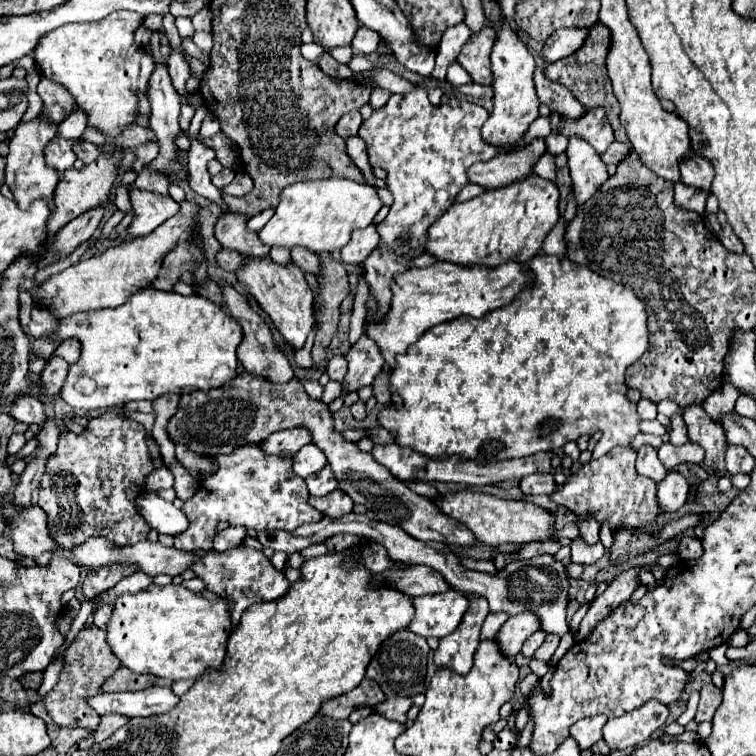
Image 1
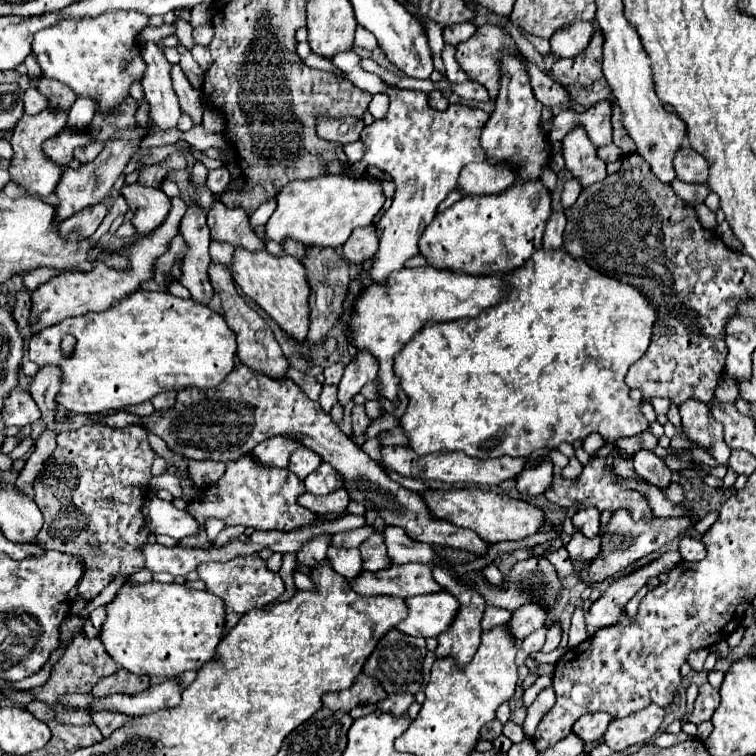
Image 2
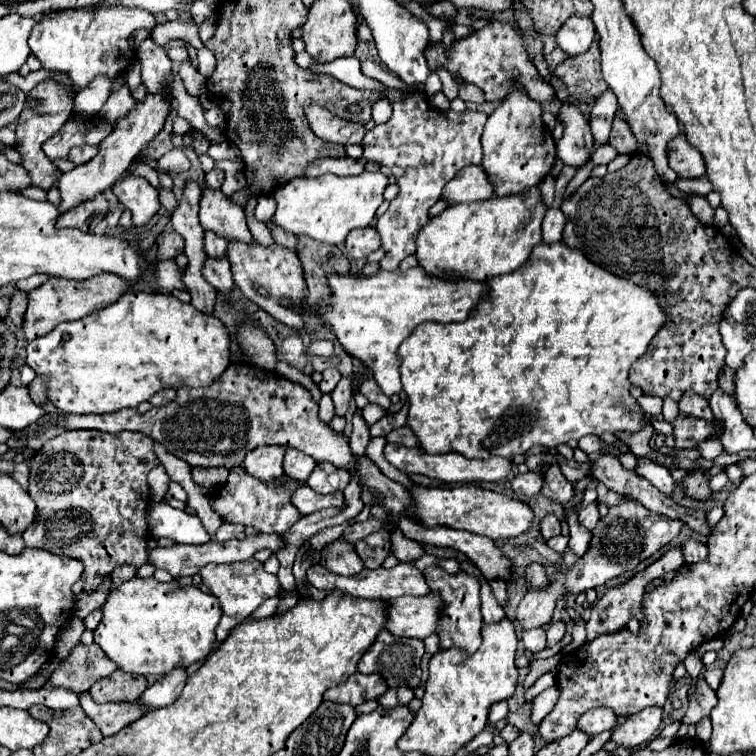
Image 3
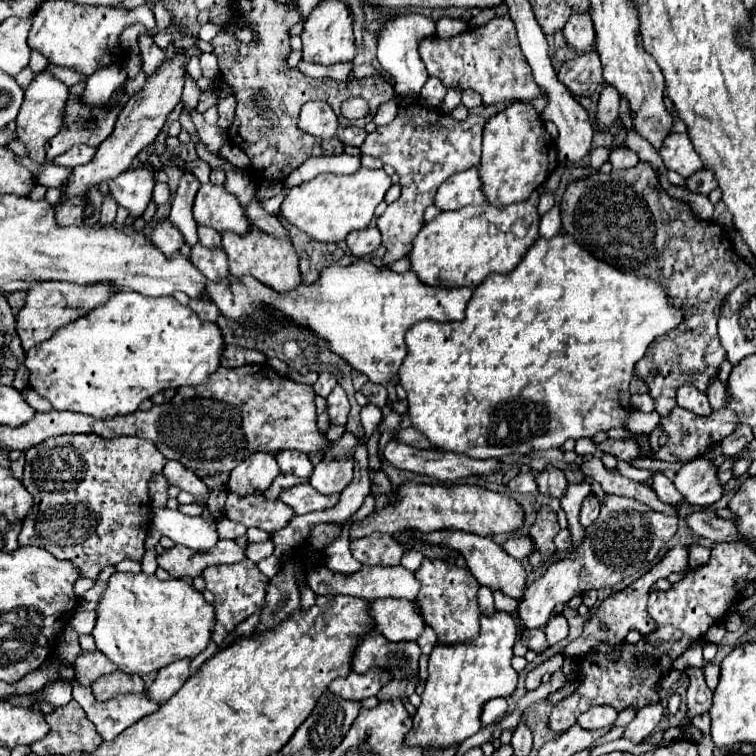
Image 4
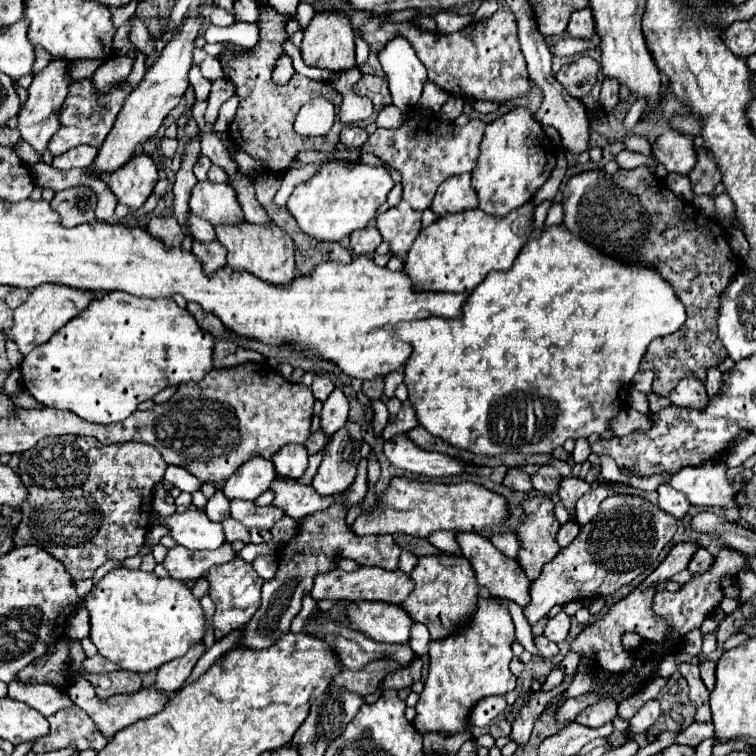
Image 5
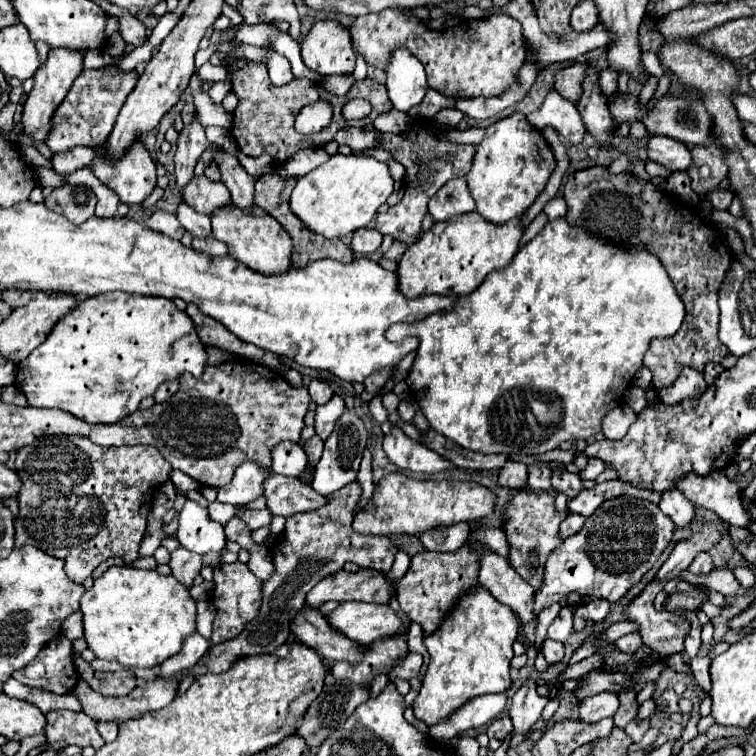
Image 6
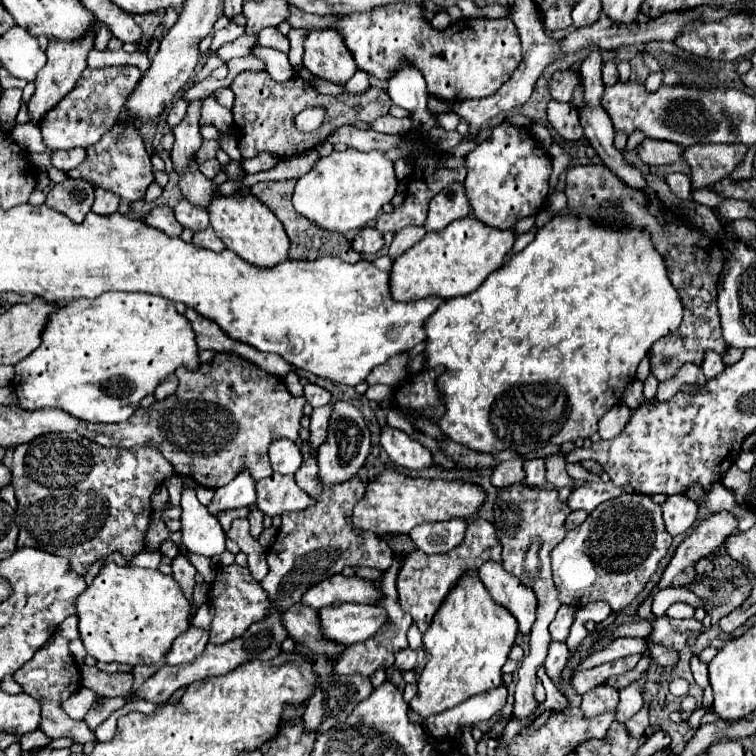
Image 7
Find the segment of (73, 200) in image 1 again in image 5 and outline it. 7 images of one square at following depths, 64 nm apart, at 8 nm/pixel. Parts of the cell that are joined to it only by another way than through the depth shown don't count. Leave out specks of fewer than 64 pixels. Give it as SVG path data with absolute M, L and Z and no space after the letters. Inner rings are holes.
M190 12L188 22L184 26L180 26L178 32L174 32L174 36L168 40L166 48L158 54L154 64L148 66L144 80L128 96L124 108L120 110L120 114L114 122L112 132L106 136L104 144L100 146L96 160L88 166L90 174L98 176L102 172L116 172L118 168L122 168L136 154L136 150L142 148L142 144L146 144L152 136L156 136L156 132L162 126L168 112L180 104L180 98L184 96L184 92L188 88L188 70L192 66L194 38L198 36L198 30L202 26L200 18L196 18L196 16L202 16L202 12Z

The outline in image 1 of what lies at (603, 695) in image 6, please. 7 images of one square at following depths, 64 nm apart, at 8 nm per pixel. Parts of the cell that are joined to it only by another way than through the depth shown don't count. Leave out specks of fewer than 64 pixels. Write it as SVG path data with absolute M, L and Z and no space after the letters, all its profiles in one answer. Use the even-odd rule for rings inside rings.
M592 716L592 718L582 718L570 728L572 738L578 742L580 750L592 748L600 738L602 738L602 728L608 718L604 716Z

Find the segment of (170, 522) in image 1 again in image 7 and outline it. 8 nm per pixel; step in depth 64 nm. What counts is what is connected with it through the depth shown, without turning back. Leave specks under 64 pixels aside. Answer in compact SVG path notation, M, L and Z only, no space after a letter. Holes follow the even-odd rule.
M194 488L182 490L180 534L184 548L192 554L212 558L222 554L226 549L234 555L240 552L238 544L229 538L224 546L224 530L220 522L208 512L206 506L198 502Z

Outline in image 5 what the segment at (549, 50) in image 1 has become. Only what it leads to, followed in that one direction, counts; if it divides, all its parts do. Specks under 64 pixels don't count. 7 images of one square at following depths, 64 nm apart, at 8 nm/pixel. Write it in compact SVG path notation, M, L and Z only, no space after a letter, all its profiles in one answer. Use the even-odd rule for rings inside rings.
M588 8L576 10L576 12L570 16L570 22L568 22L566 32L568 32L570 38L590 40L590 38L596 34L596 30L592 30L592 12L590 12Z

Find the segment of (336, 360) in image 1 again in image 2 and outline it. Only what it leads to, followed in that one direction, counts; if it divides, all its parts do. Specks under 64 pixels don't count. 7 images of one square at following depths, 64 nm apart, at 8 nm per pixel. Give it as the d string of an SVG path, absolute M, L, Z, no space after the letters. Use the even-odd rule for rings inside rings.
M336 362L328 368L324 368L324 376L326 376L326 384L338 384L342 380L342 374L344 374L344 364L342 362Z

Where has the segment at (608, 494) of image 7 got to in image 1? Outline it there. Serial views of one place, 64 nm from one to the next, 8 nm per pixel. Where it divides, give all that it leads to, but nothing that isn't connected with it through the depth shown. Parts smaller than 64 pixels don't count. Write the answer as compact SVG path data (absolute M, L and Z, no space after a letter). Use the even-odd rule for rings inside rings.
M578 518L578 528L580 528L580 538L586 544L598 544L600 542L600 524L594 518Z

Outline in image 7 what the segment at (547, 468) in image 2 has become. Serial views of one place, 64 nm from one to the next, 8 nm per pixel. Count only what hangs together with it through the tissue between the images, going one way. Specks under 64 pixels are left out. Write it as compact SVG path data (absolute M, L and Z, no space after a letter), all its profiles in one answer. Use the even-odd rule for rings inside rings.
M510 460L510 462L500 462L494 472L492 472L492 484L498 488L508 488L516 482L522 482L526 478L522 462L520 460Z

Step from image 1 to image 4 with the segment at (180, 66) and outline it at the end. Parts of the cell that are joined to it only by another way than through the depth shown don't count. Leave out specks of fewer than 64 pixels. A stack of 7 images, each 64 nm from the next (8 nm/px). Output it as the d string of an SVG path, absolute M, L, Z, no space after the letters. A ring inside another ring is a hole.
M196 110L190 112L190 118L192 118L192 122L194 122L196 130L198 130L200 140L210 148L210 152L216 154L218 148L224 144L224 130L220 130L218 126L210 126L210 124L206 124L204 116L202 116L200 112L196 112Z

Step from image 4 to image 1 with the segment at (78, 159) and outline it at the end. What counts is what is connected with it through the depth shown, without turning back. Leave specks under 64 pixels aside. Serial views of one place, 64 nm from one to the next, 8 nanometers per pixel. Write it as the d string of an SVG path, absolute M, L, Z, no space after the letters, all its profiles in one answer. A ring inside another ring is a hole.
M80 140L76 146L74 146L74 154L84 162L84 164L90 164L94 162L100 154L102 154L102 146L96 146L96 144L90 144L86 140Z

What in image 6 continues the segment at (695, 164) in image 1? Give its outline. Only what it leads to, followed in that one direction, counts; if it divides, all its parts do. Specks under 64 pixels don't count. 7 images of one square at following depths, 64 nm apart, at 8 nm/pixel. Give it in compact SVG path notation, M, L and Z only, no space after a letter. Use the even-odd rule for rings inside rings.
M652 136L652 140L648 142L648 158L672 172L688 170L688 166L692 164L690 148L670 136Z

